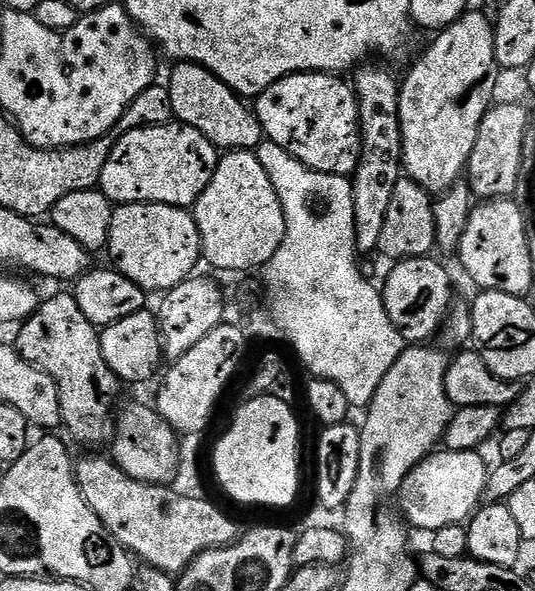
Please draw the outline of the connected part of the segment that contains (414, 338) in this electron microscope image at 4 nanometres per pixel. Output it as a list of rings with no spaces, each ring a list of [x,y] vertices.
[[[436,256],[403,259],[392,266],[393,270],[385,277],[381,298],[391,315],[391,323],[400,331],[406,342],[429,343],[433,336],[442,332],[445,318],[454,304],[453,281],[449,273],[436,261]]]

